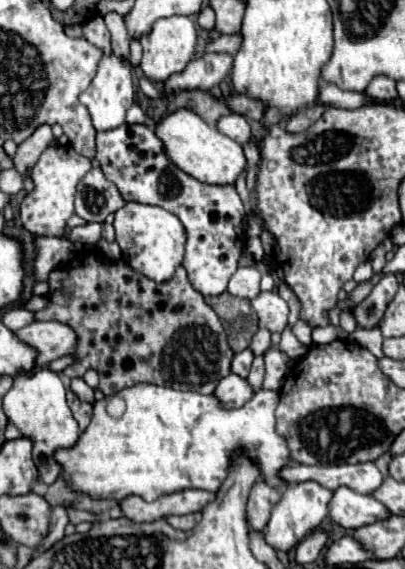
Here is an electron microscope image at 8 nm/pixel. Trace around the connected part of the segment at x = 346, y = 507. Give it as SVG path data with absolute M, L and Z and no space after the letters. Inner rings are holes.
M341 486L333 492L333 498L327 504L327 508L329 508L329 518L347 530L355 530L359 526L389 516L389 510L373 496L355 494L355 490L347 486Z

